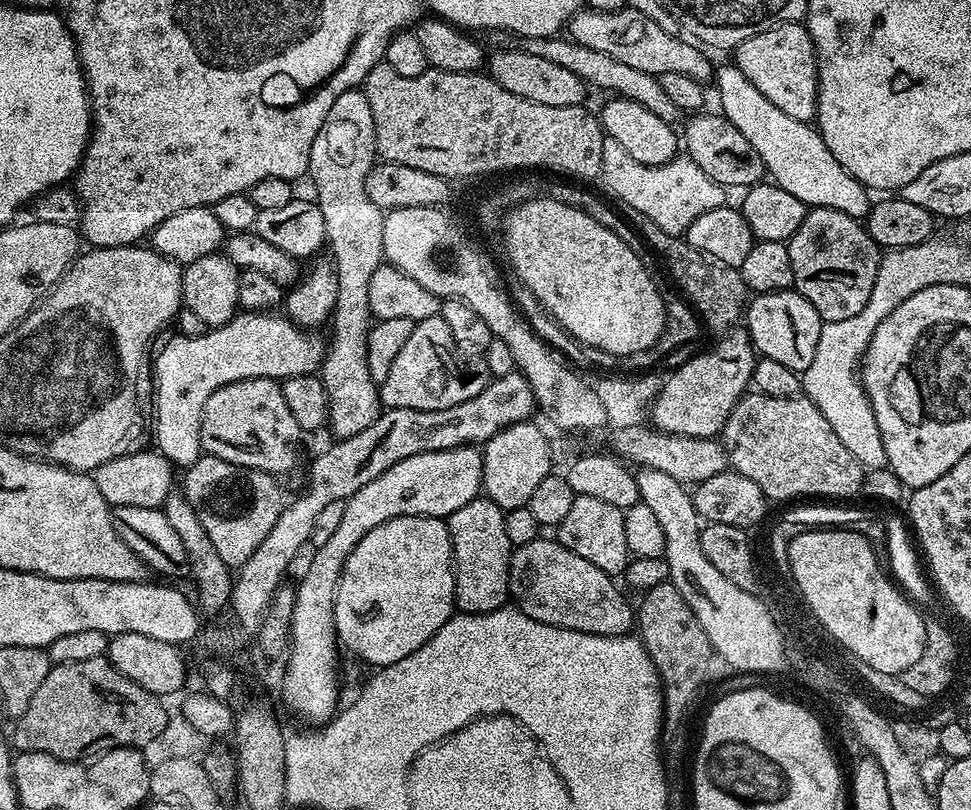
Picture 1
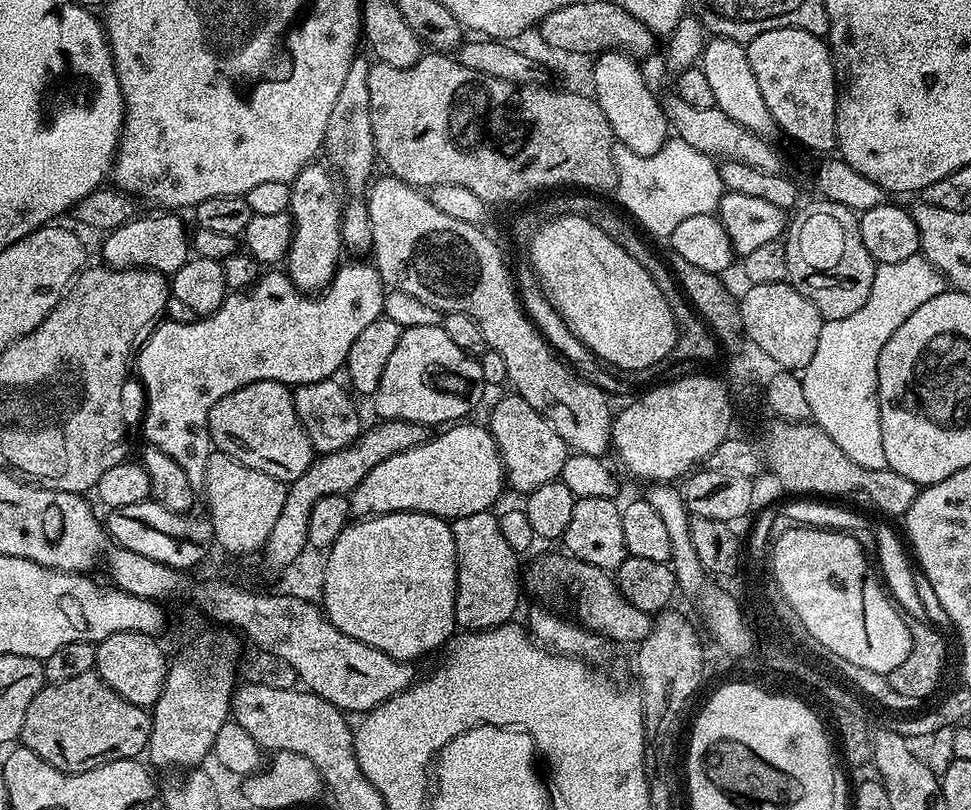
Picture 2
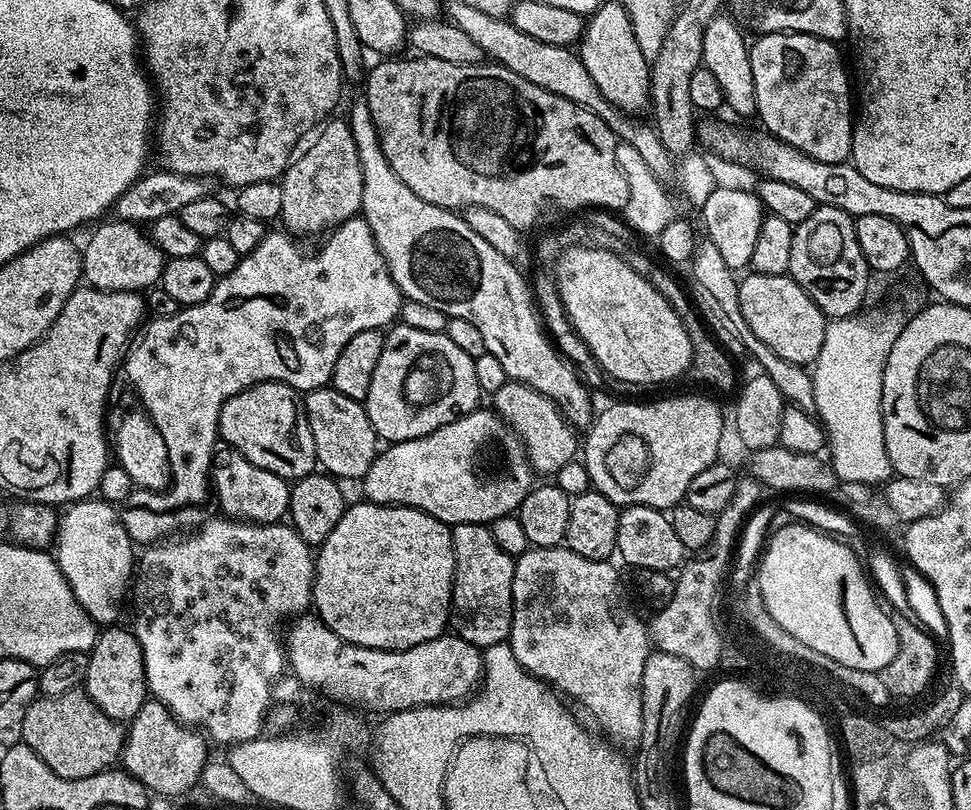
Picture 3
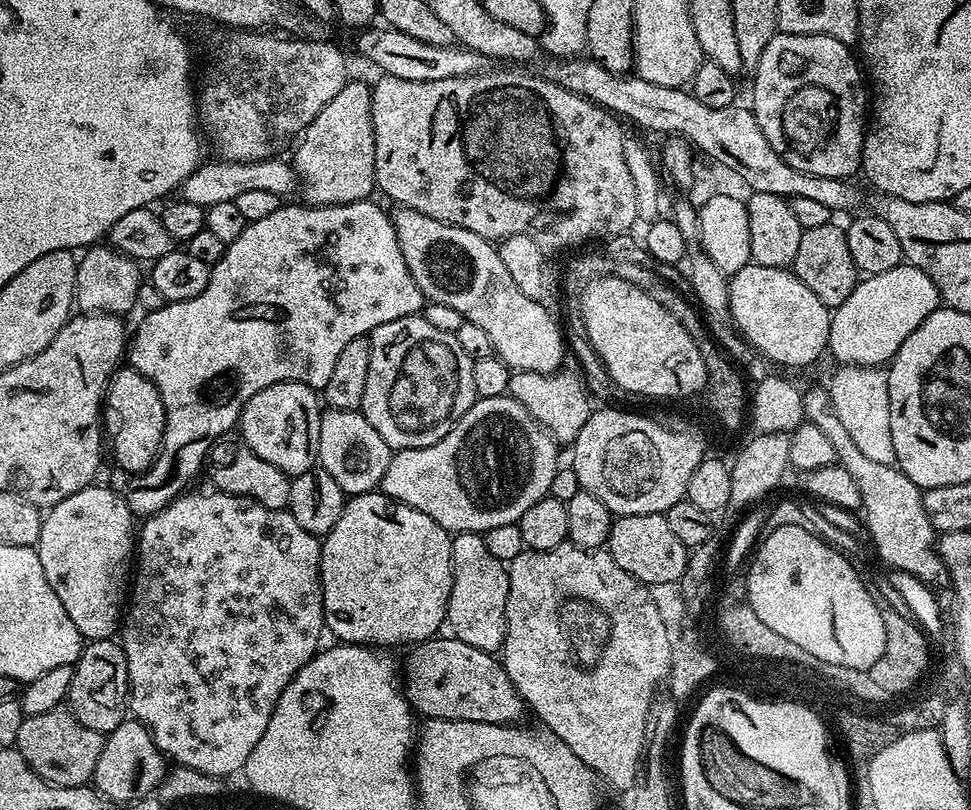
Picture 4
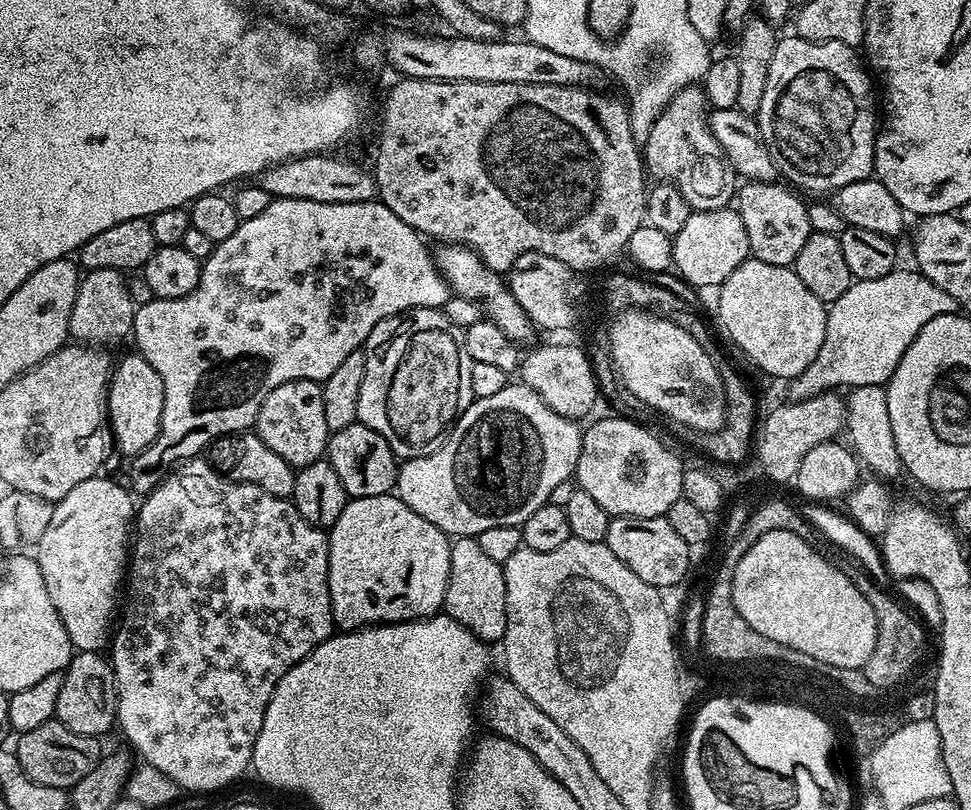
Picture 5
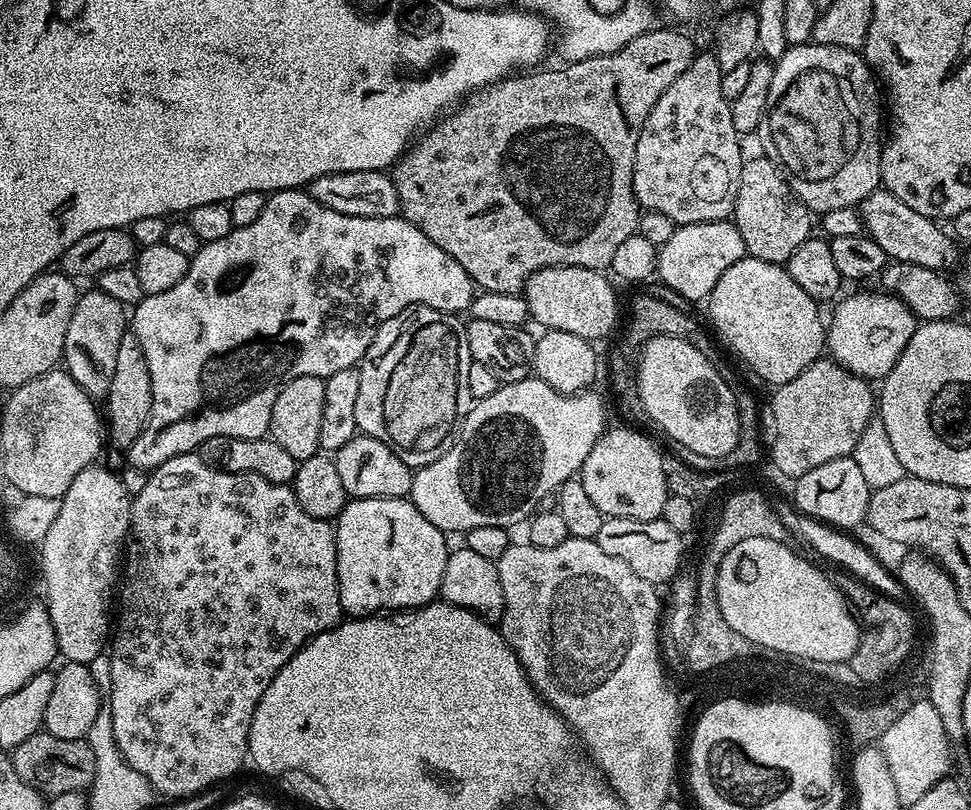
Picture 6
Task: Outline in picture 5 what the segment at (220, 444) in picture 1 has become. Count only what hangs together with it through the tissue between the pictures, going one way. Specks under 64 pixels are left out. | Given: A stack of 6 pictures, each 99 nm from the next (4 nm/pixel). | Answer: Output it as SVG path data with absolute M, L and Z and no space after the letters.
M291 380L266 394L258 410L254 431L274 454L299 470L325 455L330 435L322 406L322 387L315 380Z

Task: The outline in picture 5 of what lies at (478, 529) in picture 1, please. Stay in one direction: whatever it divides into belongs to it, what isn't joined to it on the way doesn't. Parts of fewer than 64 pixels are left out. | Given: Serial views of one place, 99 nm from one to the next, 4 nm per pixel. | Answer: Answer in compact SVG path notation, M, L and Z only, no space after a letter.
M462 536L451 541L450 578L446 586L446 598L443 611L454 622L466 626L470 634L474 634L485 642L503 641L506 634L506 578L504 565L494 562L478 546L471 536Z

